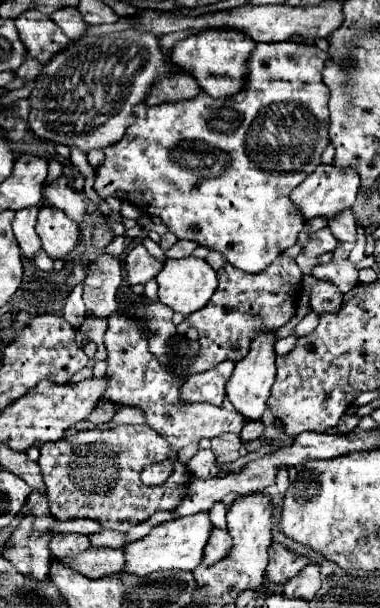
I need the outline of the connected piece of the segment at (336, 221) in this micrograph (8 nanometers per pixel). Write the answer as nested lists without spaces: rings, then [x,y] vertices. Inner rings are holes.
[[[347,208],[347,212],[339,212],[329,220],[329,228],[331,232],[337,236],[337,240],[349,240],[355,242],[357,240],[357,230],[355,230],[355,216],[353,210]]]

